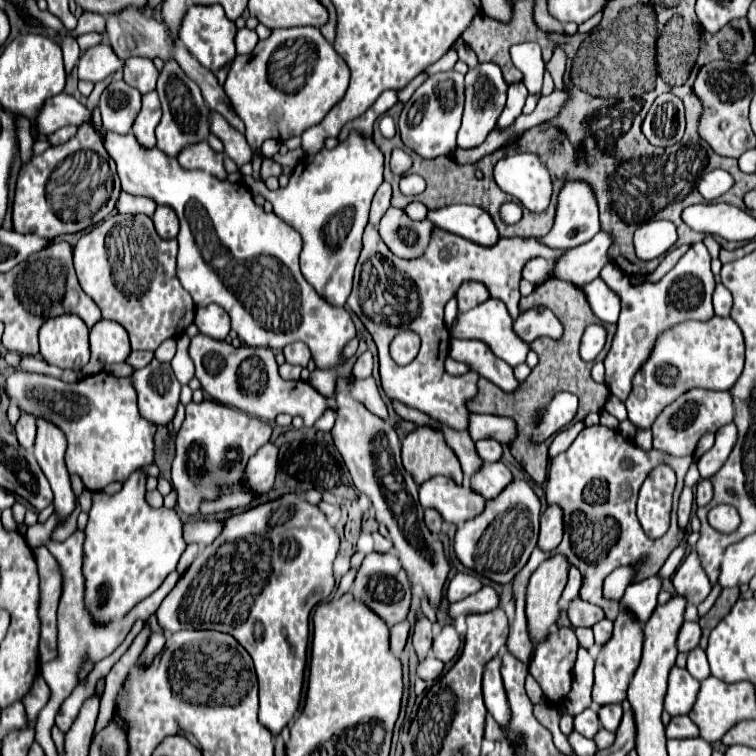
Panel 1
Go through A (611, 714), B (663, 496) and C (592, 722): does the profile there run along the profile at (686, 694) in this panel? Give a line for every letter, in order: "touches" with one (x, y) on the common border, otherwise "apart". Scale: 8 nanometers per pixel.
A: apart
B: apart
C: apart

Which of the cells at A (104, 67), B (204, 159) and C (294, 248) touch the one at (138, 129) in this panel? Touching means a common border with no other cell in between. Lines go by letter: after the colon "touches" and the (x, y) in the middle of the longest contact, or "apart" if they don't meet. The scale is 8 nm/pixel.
A: apart
B: apart
C: touches (139, 143)

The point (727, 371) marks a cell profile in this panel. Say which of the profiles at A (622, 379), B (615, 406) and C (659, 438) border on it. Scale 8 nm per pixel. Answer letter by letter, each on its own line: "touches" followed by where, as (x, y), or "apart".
A: touches (654, 345)
B: touches (626, 410)
C: touches (686, 392)

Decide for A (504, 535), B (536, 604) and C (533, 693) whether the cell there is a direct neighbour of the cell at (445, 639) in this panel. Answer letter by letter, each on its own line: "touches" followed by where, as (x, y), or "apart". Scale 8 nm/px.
A: apart
B: apart
C: apart

